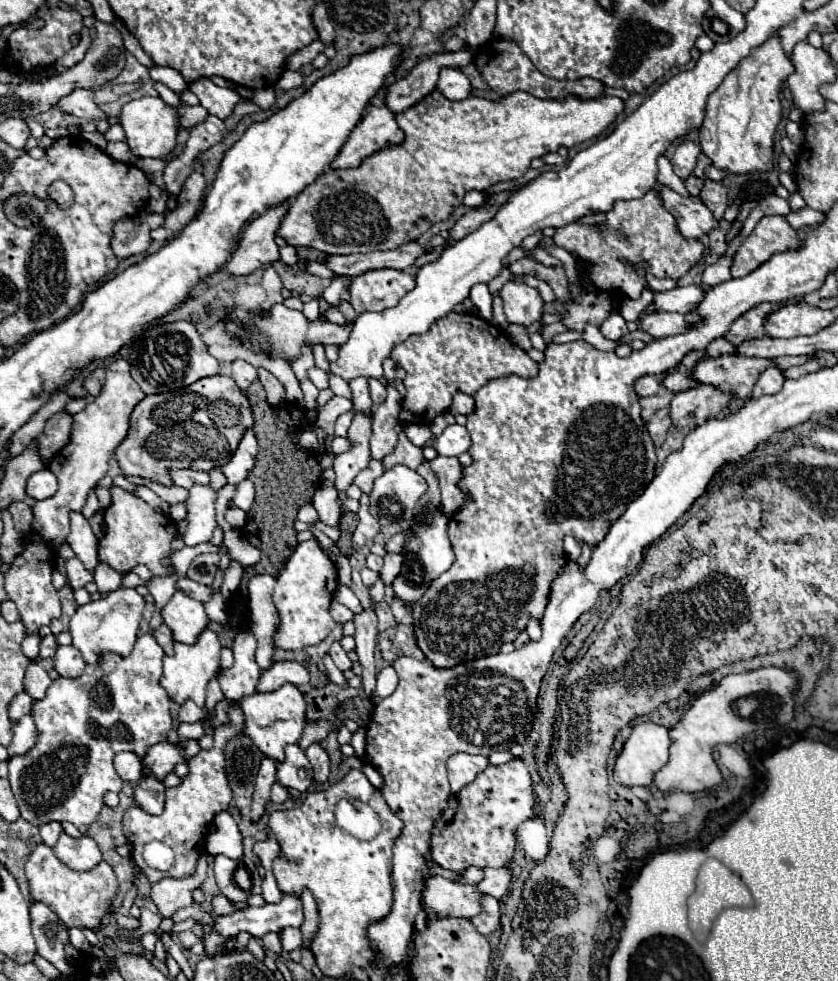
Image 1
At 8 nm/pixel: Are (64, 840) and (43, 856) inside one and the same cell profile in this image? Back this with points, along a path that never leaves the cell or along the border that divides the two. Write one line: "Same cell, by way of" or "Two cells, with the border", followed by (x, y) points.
Two cells, with the border (52, 847), (54, 854), (60, 859), (60, 862), (63, 862), (70, 870), (91, 870), (96, 864), (103, 861)

